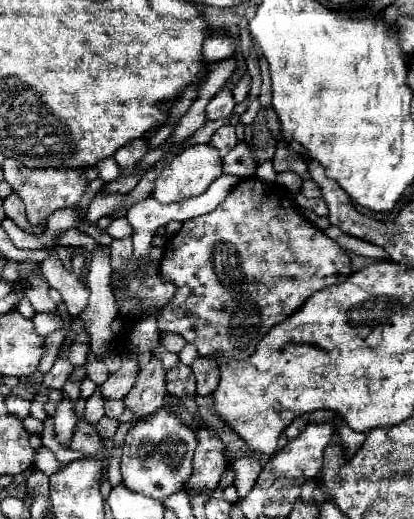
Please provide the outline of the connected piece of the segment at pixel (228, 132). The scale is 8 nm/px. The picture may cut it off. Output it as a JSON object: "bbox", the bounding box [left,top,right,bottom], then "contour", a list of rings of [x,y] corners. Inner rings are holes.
{"bbox":[209,124,237,158],"contour":[[[231,124],[221,126],[221,128],[213,134],[213,138],[211,138],[209,144],[219,150],[219,158],[225,158],[225,154],[227,154],[231,148],[235,148],[235,144],[237,144],[235,128],[233,128]]]}

